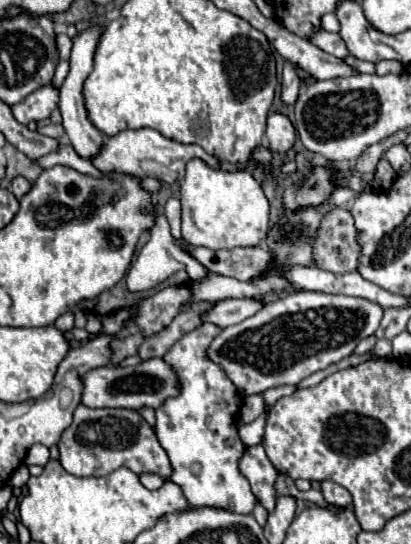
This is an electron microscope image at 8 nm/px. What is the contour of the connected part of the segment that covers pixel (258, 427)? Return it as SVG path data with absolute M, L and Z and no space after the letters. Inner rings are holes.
M263 412L256 421L252 423L244 423L242 419L238 419L238 435L242 439L242 443L246 447L254 447L254 445L260 445L262 441L262 435L264 435L264 423L266 423L268 414Z

